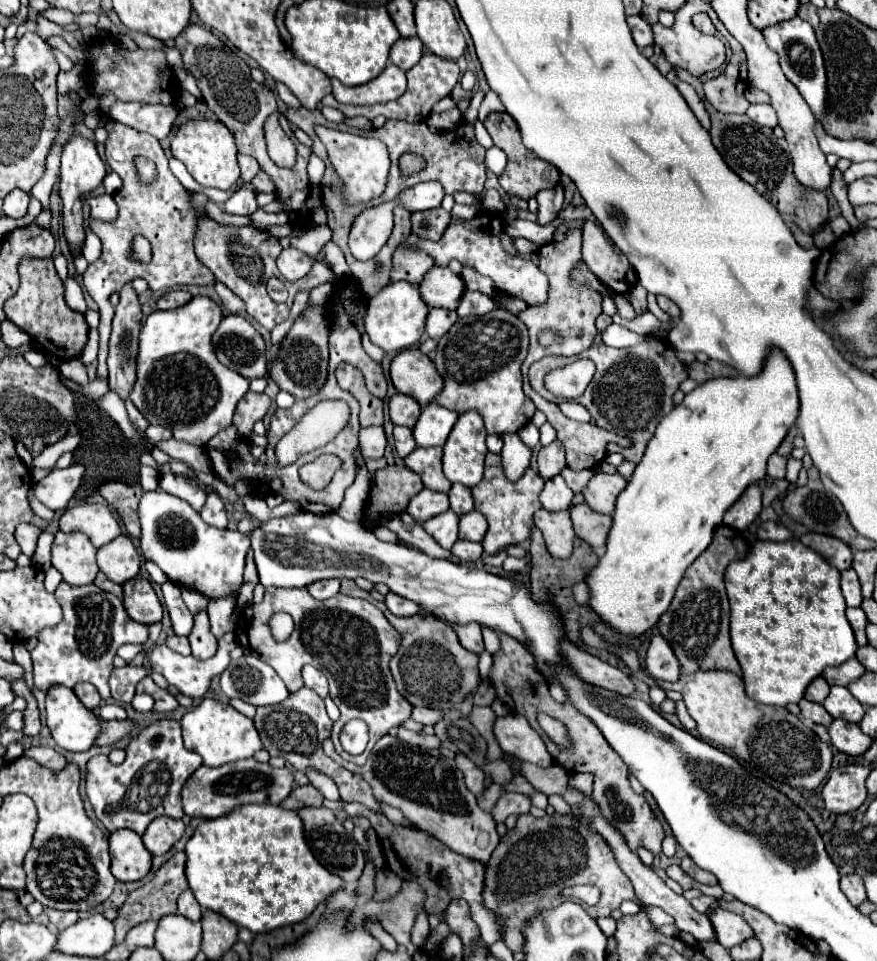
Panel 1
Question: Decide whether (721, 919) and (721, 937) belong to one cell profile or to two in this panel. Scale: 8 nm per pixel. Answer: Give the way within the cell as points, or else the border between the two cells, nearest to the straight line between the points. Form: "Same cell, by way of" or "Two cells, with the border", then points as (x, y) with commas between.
Same cell, by way of (722, 928)

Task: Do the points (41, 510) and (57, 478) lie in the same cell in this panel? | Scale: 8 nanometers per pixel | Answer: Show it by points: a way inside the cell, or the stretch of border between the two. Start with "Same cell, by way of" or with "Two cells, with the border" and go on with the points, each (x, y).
Two cells, with the border (34, 487), (35, 496), (44, 505), (46, 505), (48, 509), (55, 511)

